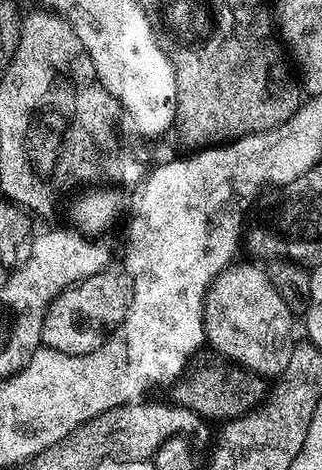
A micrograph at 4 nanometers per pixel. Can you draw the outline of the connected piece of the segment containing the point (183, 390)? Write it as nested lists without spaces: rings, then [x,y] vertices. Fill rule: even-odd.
[[[207,348],[194,359],[189,375],[174,387],[174,390],[176,389],[174,401],[178,405],[189,408],[204,420],[242,418],[247,411],[254,410],[260,405],[259,389],[262,388],[263,382],[264,379],[260,375],[246,368],[232,368],[223,355]]]

